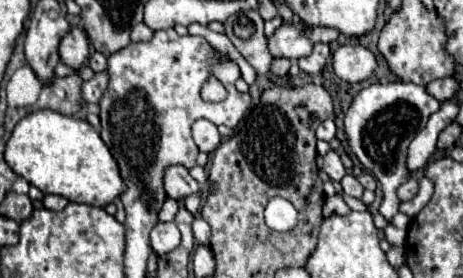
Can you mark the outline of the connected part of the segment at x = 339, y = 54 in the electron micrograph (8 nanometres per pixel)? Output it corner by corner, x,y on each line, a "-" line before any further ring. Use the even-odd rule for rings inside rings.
346,44
338,46
332,54
332,66
338,78
354,84
366,80
376,68
376,56
360,46
360,44

